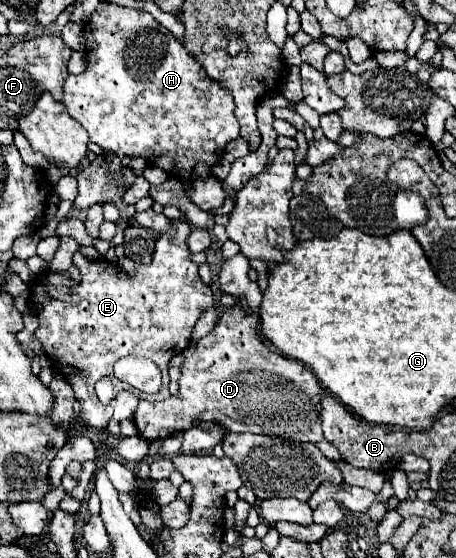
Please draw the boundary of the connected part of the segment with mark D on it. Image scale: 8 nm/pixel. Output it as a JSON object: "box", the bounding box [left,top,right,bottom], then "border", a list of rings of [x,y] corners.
{"box":[136,304,342,462],"border":[[[240,304],[230,306],[220,316],[216,328],[202,340],[198,340],[192,356],[182,364],[182,378],[178,394],[170,396],[164,402],[146,402],[140,400],[136,410],[136,428],[146,440],[162,440],[176,432],[184,432],[192,428],[194,420],[198,422],[218,422],[230,432],[252,432],[266,436],[284,436],[296,442],[312,442],[320,446],[320,450],[334,462],[340,462],[342,456],[330,444],[320,428],[320,412],[322,412],[322,396],[326,390],[320,386],[316,376],[296,360],[284,358],[280,352],[270,350],[262,340],[258,340],[258,314],[252,310],[244,310]]]}

